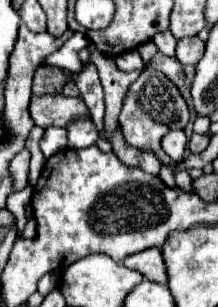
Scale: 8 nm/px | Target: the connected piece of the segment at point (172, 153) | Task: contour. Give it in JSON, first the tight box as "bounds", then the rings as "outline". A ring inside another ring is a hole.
{"bounds":[163,130,187,162],"outline":[[[169,130],[165,136],[163,136],[163,152],[169,154],[171,160],[179,162],[185,154],[185,146],[187,146],[187,138],[183,134],[183,130]]]}

